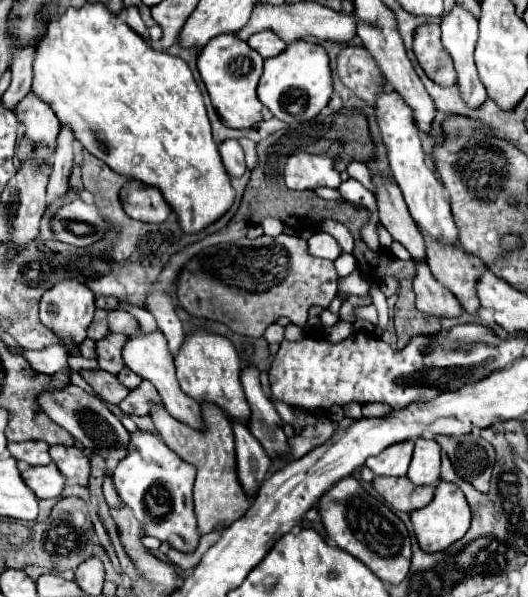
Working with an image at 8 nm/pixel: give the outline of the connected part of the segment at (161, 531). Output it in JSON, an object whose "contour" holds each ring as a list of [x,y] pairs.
{"contour":[[[136,431],[132,433],[132,445],[126,459],[122,459],[114,471],[114,487],[122,503],[128,505],[134,511],[134,517],[142,523],[144,535],[156,537],[182,553],[194,553],[200,541],[192,507],[192,483],[196,469],[180,459],[160,437]]]}

